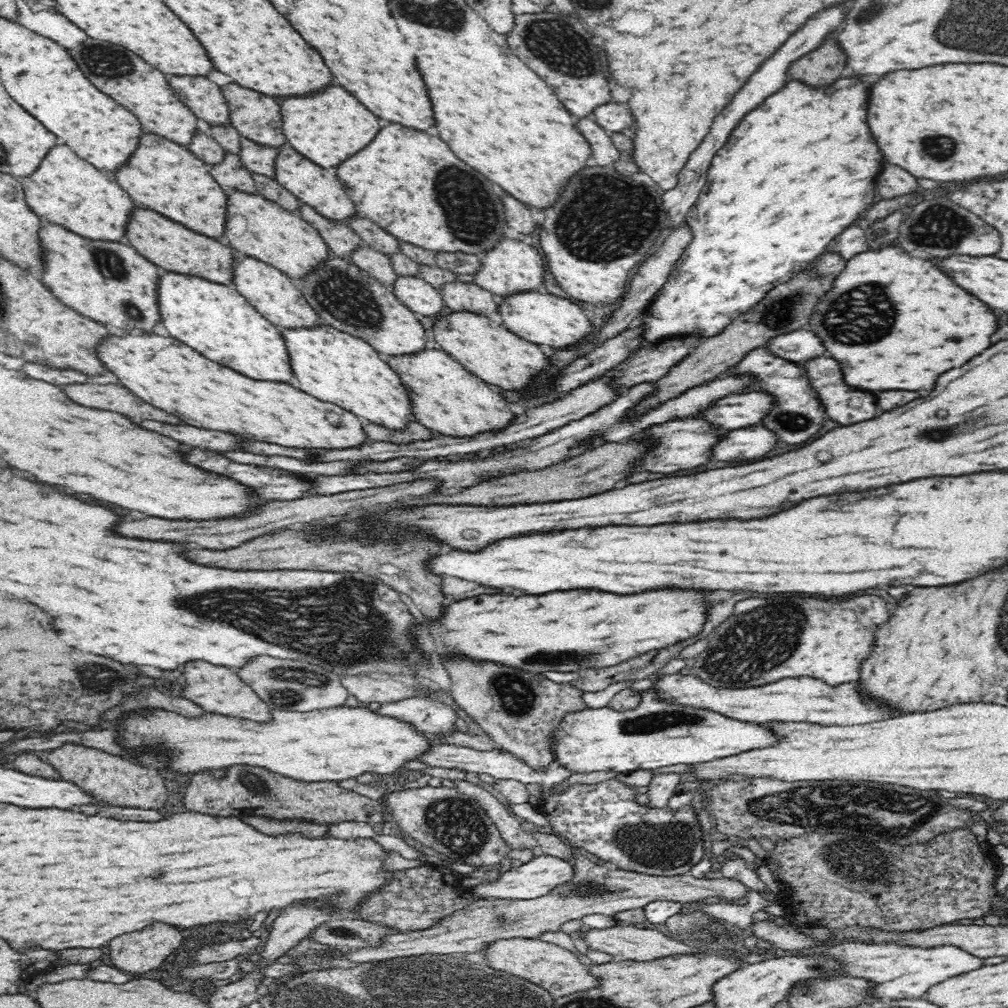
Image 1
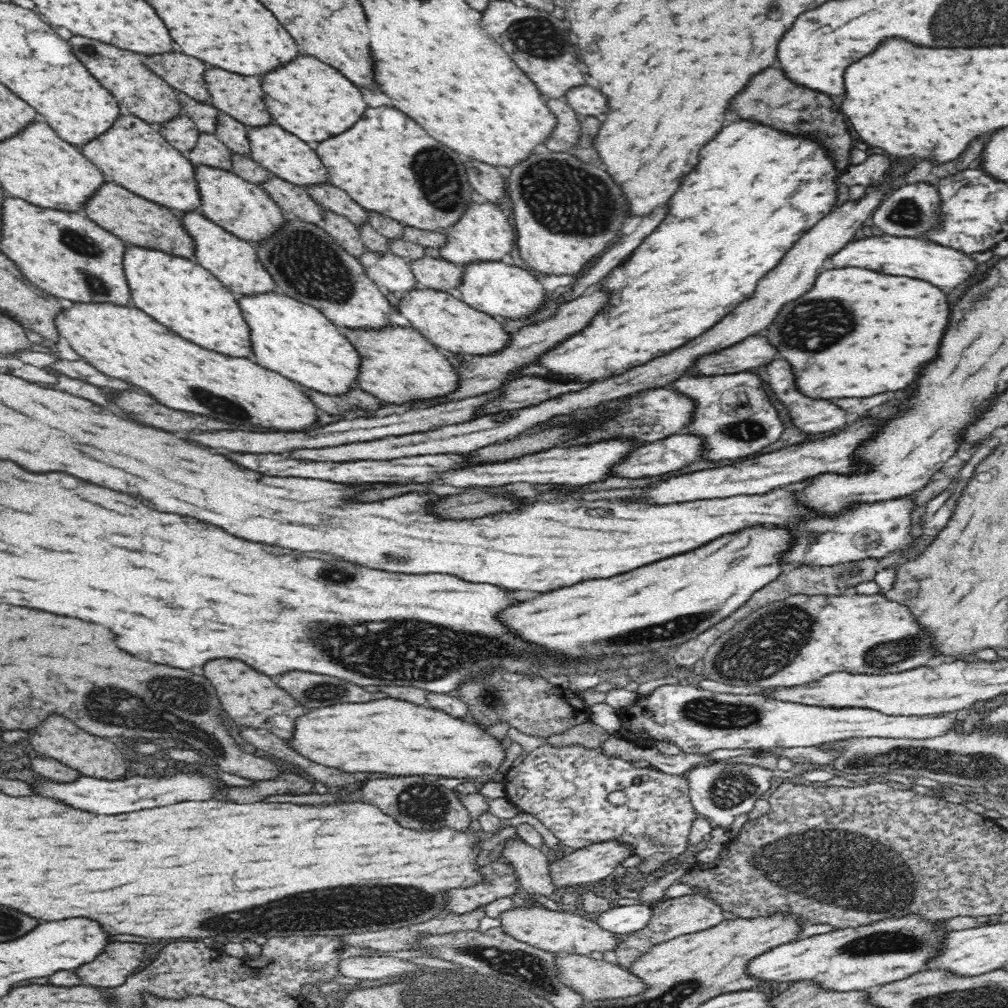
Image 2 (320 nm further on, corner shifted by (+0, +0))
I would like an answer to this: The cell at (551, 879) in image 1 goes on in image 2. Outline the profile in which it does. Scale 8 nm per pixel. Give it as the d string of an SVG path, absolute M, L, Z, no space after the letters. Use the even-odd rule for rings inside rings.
M594 842L581 849L568 850L568 856L557 857L549 873L556 886L591 885L612 874L617 866L635 854L634 849L631 842Z

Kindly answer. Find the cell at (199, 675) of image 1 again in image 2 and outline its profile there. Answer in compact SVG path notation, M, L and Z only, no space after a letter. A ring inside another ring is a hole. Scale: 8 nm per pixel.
M214 660L204 666L204 676L214 684L220 704L226 710L228 716L242 727L258 728L258 730L274 730L278 738L290 740L294 736L294 720L296 716L304 714L304 706L298 706L296 700L276 686L276 682L268 676L264 676L258 670L252 670L252 666L246 666L238 660Z

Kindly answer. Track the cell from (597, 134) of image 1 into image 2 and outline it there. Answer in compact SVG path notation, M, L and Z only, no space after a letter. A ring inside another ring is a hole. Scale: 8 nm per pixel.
M544 97L544 102L556 117L556 126L552 128L548 138L544 138L541 142L551 151L568 152L570 146L574 146L578 142L578 134L580 134L578 118L580 116L563 98Z

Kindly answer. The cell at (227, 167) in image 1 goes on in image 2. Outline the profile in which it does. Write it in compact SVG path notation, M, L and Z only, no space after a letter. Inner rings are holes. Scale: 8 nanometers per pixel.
M200 132L196 146L190 150L190 160L194 165L206 165L230 171L231 150L216 138L216 135Z

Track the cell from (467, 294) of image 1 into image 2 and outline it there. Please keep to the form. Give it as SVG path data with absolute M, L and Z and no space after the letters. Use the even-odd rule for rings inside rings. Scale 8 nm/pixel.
M424 254L416 260L409 261L409 264L416 279L417 288L445 291L457 288L462 282L462 266L444 258Z

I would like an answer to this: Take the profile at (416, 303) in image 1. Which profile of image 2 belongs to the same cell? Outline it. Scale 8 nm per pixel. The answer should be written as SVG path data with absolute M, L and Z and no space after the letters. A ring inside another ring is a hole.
M365 250L357 257L364 267L364 272L378 286L390 292L408 292L417 288L414 273L410 269L409 260L390 251L371 252Z

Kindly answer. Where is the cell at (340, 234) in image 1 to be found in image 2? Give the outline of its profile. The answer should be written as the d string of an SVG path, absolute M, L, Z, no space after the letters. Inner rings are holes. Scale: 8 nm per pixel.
M276 175L270 176L268 180L262 180L259 186L270 195L287 218L295 217L302 222L324 226L323 207L308 194L303 186L278 178Z

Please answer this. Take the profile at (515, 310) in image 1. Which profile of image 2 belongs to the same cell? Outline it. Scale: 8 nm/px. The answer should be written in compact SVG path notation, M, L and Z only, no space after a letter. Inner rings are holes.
M491 259L488 262L470 262L470 264L462 265L462 282L458 284L458 290L461 294L461 301L466 304L494 316L503 316L504 318L520 318L526 316L534 316L538 308L544 306L546 302L546 289L542 287L540 282L536 281L536 277L522 267L514 264L504 263L500 259Z

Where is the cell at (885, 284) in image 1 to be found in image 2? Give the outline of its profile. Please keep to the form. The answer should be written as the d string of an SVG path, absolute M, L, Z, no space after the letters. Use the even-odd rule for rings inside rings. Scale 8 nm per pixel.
M840 268L822 272L806 296L800 296L782 308L770 324L766 340L790 362L798 390L808 398L866 398L880 392L902 390L914 382L918 368L936 358L948 314L950 310L944 292L928 282L894 278L866 268Z

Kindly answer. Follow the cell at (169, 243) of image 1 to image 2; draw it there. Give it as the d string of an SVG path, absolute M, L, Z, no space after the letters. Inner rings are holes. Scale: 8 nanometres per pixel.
M102 182L100 188L96 188L96 192L82 204L81 211L98 226L109 230L127 244L161 250L172 256L196 261L195 244L192 243L192 237L182 227L180 218L170 212L166 206L146 200L119 184Z

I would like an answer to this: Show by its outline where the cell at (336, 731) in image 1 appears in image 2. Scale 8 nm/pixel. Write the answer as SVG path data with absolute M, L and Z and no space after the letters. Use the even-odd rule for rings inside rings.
M382 698L360 704L334 704L316 708L296 720L296 732L290 744L312 762L338 768L344 772L386 772L392 776L434 774L444 778L471 778L502 782L504 774L498 771L504 762L506 751L494 735L490 736L476 724L458 720L434 708L414 706L410 702Z

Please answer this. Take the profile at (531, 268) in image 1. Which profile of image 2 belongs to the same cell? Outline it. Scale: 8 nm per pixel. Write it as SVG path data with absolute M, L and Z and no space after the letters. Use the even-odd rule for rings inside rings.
M486 201L468 204L463 216L460 216L452 226L442 230L446 242L438 249L439 256L459 266L470 262L488 262L491 259L500 259L508 254L516 245L514 225L510 224L508 216L498 209L494 202Z

